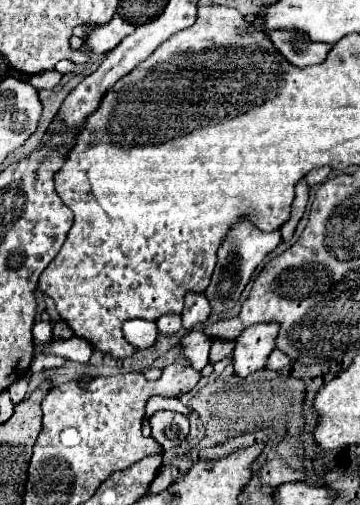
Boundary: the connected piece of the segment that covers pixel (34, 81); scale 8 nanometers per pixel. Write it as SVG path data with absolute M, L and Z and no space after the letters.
M47 70L43 73L37 73L37 75L31 75L29 83L37 89L51 89L51 87L59 85L61 79L63 79L63 75L56 70Z

